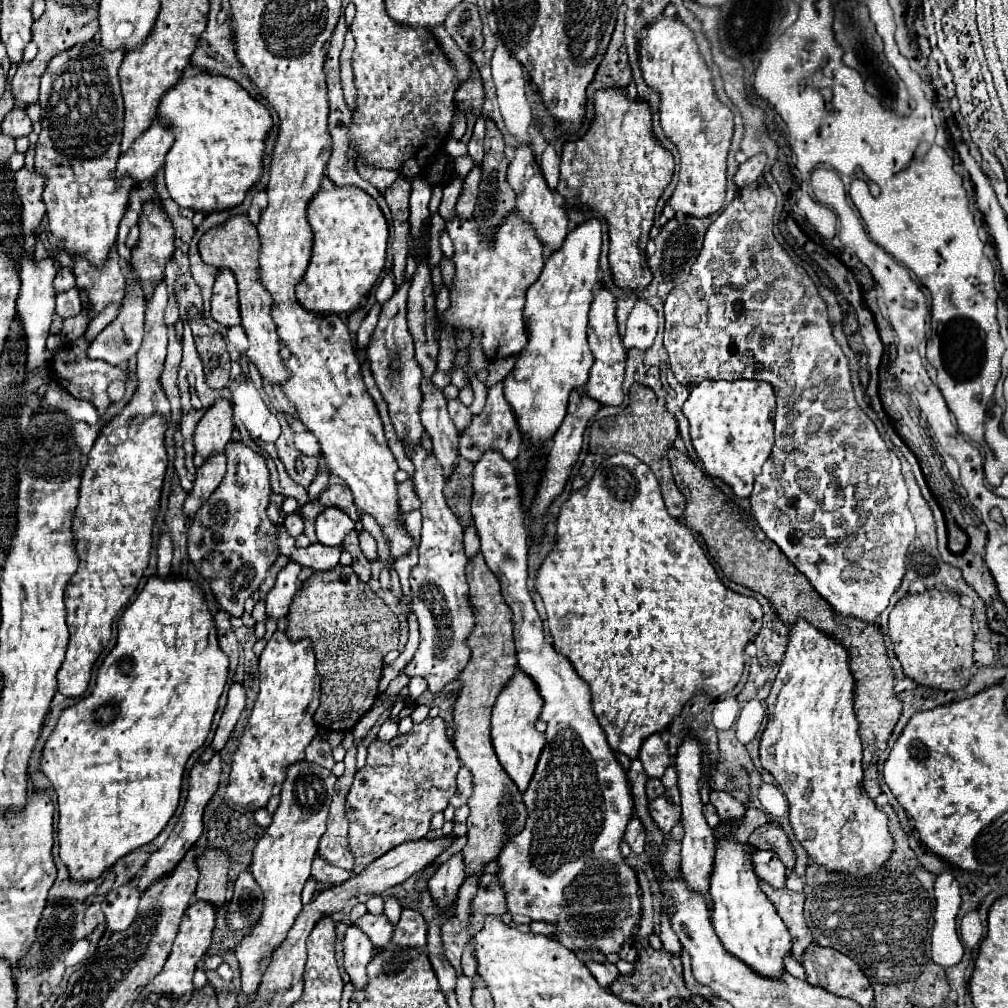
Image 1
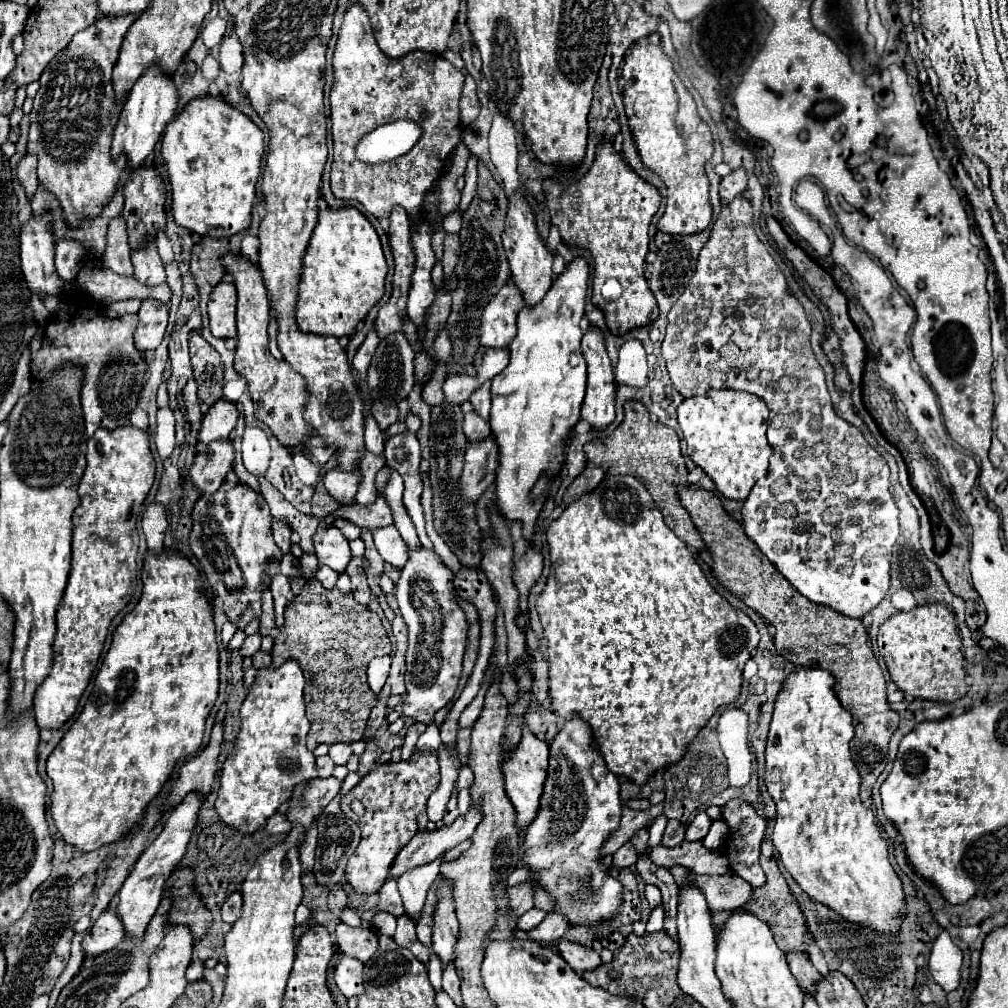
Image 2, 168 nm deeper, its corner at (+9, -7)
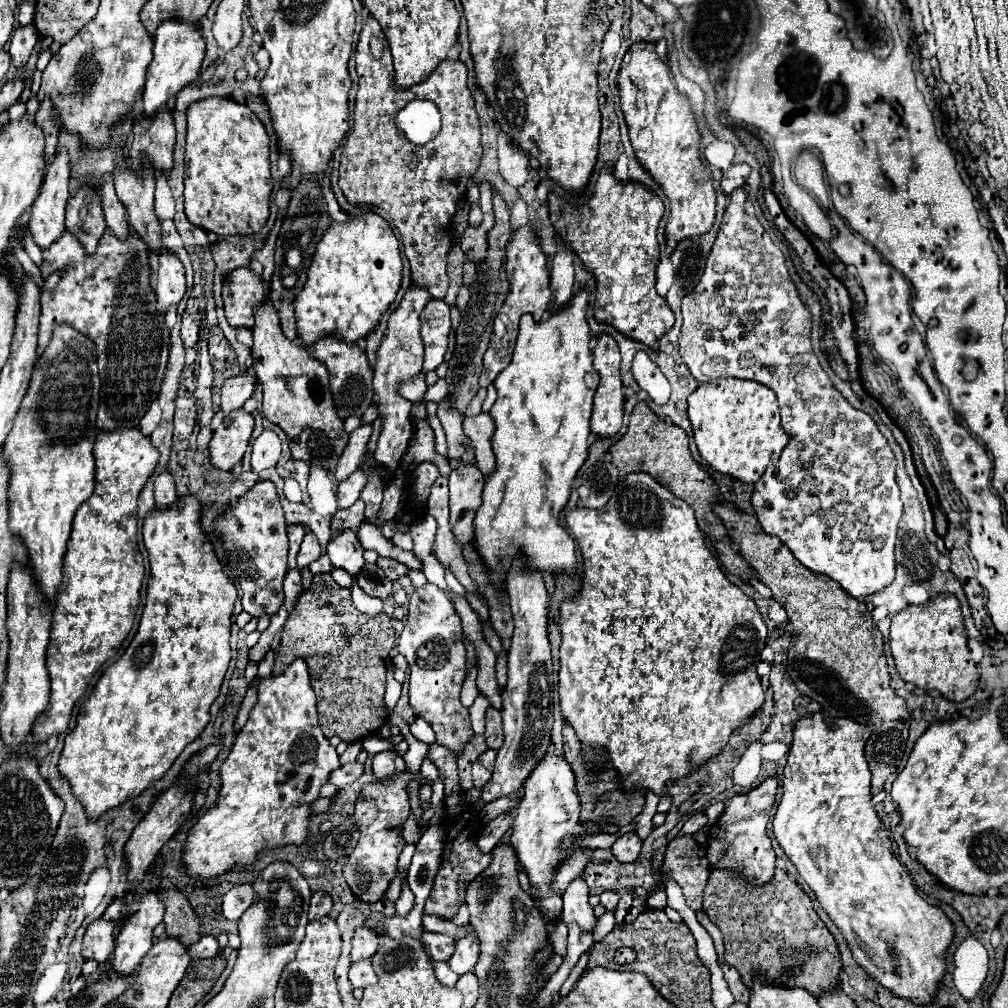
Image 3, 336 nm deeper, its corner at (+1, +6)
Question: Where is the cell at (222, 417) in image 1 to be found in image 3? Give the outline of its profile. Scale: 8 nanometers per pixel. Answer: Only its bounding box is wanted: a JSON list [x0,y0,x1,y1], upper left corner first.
[222,372,256,414]

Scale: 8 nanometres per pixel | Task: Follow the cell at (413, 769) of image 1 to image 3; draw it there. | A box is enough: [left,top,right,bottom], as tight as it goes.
[342,772,410,904]

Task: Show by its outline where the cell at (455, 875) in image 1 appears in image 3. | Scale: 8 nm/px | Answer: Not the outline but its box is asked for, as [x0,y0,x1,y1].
[450,926,480,974]

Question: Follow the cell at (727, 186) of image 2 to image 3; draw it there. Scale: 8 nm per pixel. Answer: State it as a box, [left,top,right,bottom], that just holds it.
[720,164,750,194]

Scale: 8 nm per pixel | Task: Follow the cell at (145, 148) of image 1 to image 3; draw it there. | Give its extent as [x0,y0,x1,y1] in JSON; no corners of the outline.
[144,20,206,116]

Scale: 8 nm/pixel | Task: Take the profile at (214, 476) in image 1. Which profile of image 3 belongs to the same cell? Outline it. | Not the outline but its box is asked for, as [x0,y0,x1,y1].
[210,408,254,470]

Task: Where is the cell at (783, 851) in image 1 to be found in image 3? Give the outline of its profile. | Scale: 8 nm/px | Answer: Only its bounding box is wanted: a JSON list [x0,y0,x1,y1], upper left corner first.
[704,870,842,994]

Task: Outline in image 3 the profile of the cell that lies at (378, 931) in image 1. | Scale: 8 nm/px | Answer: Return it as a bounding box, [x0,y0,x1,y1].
[350,928,378,962]

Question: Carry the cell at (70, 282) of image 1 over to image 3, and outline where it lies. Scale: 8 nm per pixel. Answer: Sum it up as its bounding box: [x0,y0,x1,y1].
[66,186,106,252]

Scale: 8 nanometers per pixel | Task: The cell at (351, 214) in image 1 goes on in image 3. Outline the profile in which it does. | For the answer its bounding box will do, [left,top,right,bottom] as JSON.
[294,212,402,346]

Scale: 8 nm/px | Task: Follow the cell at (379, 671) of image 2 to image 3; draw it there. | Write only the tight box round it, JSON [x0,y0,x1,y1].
[384,662,400,712]

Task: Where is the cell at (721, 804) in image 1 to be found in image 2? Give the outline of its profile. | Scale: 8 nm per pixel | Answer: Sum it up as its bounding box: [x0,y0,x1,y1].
[704,817,728,851]

